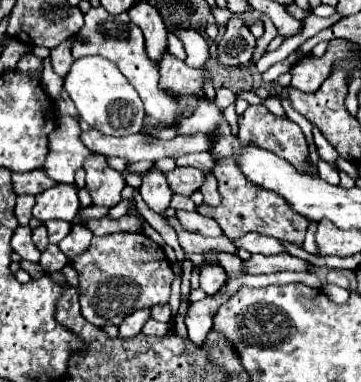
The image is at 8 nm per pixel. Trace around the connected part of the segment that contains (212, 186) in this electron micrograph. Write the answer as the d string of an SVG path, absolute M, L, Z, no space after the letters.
M206 173L206 183L204 183L204 187L202 187L202 195L204 195L204 203L206 203L208 207L218 205L218 201L212 201L212 199L220 199L218 189L216 189L216 179L214 179L212 173Z

